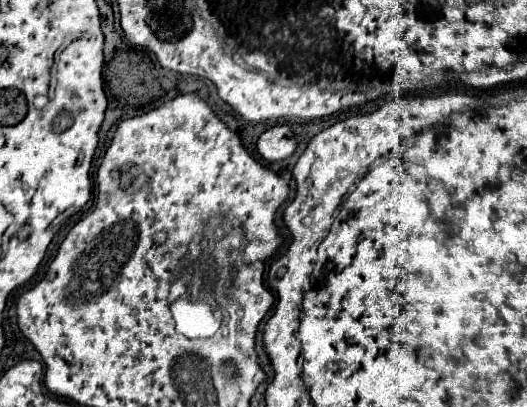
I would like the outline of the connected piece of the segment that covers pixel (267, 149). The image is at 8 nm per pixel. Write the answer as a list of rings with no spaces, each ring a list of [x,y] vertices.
[[[276,125],[260,135],[258,153],[266,161],[282,161],[288,159],[296,151],[298,143],[290,125]]]

